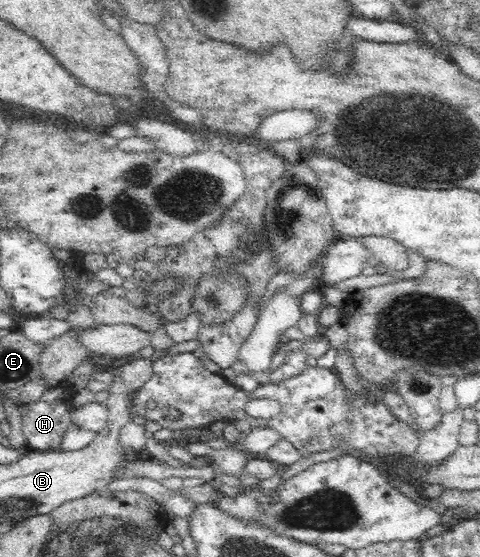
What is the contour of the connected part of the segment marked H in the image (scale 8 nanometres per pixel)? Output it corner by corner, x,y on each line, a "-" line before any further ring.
63,383
59,387
48,387
39,401
20,407
22,430
29,450
59,450
72,423
70,401
75,395
76,391

